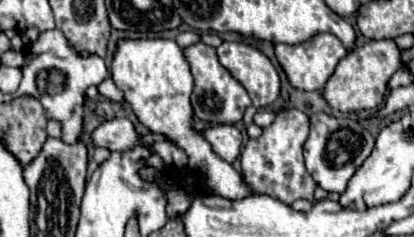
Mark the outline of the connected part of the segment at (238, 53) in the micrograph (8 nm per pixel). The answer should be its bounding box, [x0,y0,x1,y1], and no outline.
[217,42,279,108]

